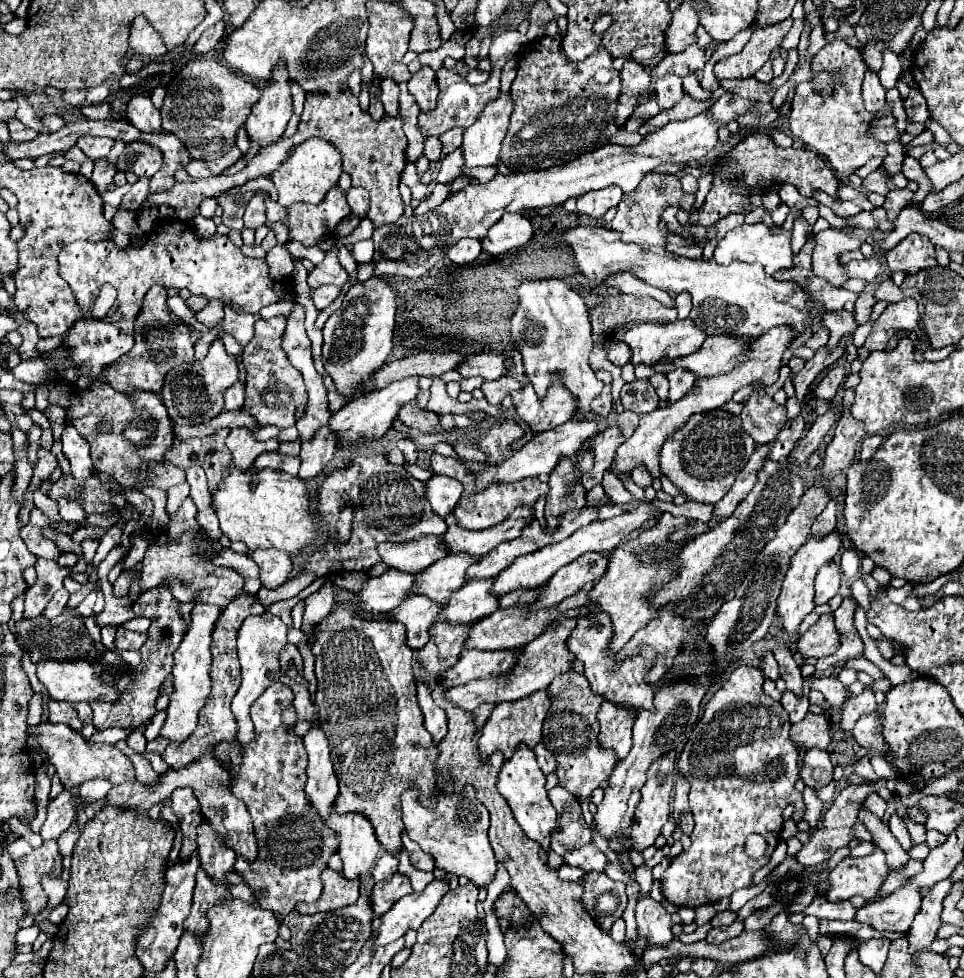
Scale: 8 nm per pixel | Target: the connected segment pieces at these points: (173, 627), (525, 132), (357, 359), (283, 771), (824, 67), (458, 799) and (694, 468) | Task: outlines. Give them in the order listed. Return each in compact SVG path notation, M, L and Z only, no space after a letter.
M159 587L157 591L145 591L139 595L139 603L135 605L135 613L149 617L153 623L149 627L149 639L139 649L143 659L139 667L133 669L133 679L123 691L123 703L91 703L93 709L93 727L95 731L103 731L109 727L121 727L135 731L139 725L149 725L155 715L155 701L159 697L159 689L165 677L173 671L173 653L179 647L185 627L191 621L191 609L195 603L179 603L167 587Z
M545 37L541 43L547 49L539 49L535 41L519 59L517 77L511 85L515 111L501 149L501 161L521 173L569 163L605 145L619 129L613 123L613 113L619 101L621 77L613 67L613 57L599 49L585 61L573 63L565 61L559 39Z
M373 277L367 283L353 285L341 307L327 319L323 327L323 367L331 375L335 391L341 397L369 395L373 389L365 389L365 383L379 371L393 347L393 327L395 327L395 295L389 285Z
M277 681L271 685L253 705L251 705L251 719L255 723L255 733L257 739L251 743L251 747L243 747L243 763L239 771L233 777L231 783L231 793L239 797L249 813L253 823L261 829L257 829L257 841L259 841L259 859L255 863L247 863L245 859L237 857L237 867L235 871L247 879L247 885L259 895L259 907L273 911L273 915L283 921L295 907L297 903L313 903L321 895L321 871L327 867L327 859L335 853L335 835L327 831L327 825L323 819L319 819L319 813L307 803L307 797L303 795L303 783L305 783L305 765L307 765L307 755L301 739L293 731L285 731L281 725L281 711L293 703L293 691Z
M835 39L829 45L825 45L813 59L811 67L815 75L819 71L831 71L835 75L835 93L831 97L821 97L813 91L811 81L801 83L795 89L791 101L791 115L789 115L791 135L799 137L807 149L813 149L821 157L825 157L829 165L837 171L837 175L843 179L855 173L855 169L863 167L869 159L887 155L885 143L879 143L867 137L865 133L867 129L871 129L871 119L875 119L875 115L867 113L863 107L861 83L863 83L865 67L859 57L861 51L847 45L841 39Z
M467 785L463 793L455 795L437 795L437 807L425 809L417 801L417 789L409 789L401 795L403 803L403 823L407 829L407 835L425 851L435 857L435 865L439 869L445 869L447 873L453 873L457 877L465 875L469 881L473 881L479 887L487 887L495 873L497 873L497 861L493 855L493 849L487 839L489 829L489 815L487 809L477 803L475 789Z
M725 409L693 415L661 451L661 473L697 503L717 503L733 485L755 451L755 441L743 431L741 419Z

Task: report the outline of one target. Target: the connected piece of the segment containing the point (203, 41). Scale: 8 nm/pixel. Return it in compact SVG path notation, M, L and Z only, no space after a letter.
M219 21L219 23L213 25L213 27L209 27L209 29L201 35L201 39L193 45L193 53L195 53L195 55L205 55L205 53L209 53L209 51L221 41L223 33L225 33L225 23L223 23L223 21Z

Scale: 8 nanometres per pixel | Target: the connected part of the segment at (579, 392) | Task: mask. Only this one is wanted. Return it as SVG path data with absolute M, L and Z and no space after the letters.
M563 279L525 281L517 289L517 293L519 309L511 317L511 335L523 355L525 373L535 387L535 393L539 395L539 399L543 399L543 395L551 387L553 377L557 375L563 387L575 397L573 419L585 419L585 415L591 413L591 401L603 389L603 381L595 377L595 371L589 363L593 343L589 311L583 303L583 297L575 293Z

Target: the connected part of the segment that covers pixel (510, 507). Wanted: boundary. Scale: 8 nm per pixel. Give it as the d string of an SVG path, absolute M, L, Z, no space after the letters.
M431 457L431 467L435 473L449 475L449 477L463 483L465 491L463 491L461 501L455 509L455 517L461 527L473 529L473 531L481 531L485 527L497 525L497 523L505 521L517 507L521 507L521 505L533 507L539 497L545 497L549 493L549 485L541 483L539 479L523 479L523 483L509 483L509 485L497 483L497 485L487 487L485 491L475 491L475 477L463 467L463 463L459 463L457 459L451 459L451 457Z

